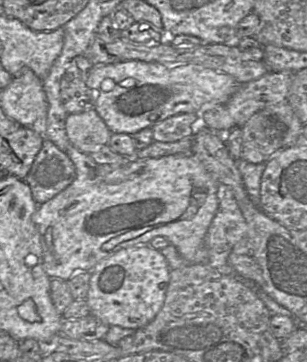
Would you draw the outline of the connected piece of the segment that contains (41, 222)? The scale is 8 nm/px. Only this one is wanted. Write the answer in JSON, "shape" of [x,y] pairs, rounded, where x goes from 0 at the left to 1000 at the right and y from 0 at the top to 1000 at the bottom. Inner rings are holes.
{"shape":[[[228,401],[212,420],[244,456],[248,486],[238,503],[189,533],[182,541],[124,566],[121,580],[104,594],[104,610],[121,624],[134,649],[134,677],[140,693],[140,738],[153,760],[169,768],[195,768],[221,776],[254,751],[287,751],[329,718],[362,707],[381,693],[433,680],[489,680],[492,663],[508,652],[534,652],[557,677],[570,680],[583,702],[625,729],[668,729],[674,724],[674,691],[664,674],[668,646],[710,580],[713,547],[710,519],[717,506],[697,494],[668,467],[655,445],[622,423],[567,425],[531,434],[479,436],[423,445],[410,456],[371,459],[313,450],[290,425],[270,423]]]}

